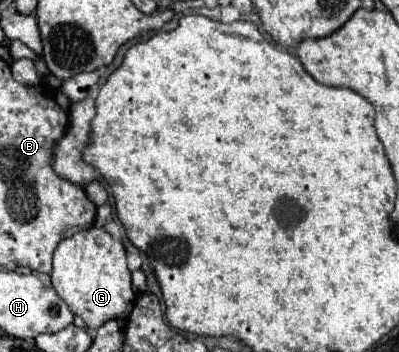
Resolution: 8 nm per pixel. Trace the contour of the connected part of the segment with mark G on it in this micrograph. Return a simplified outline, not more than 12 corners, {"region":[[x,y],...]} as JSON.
{"region":[[101,227],[59,243],[51,283],[89,329],[135,305],[125,247]]}

